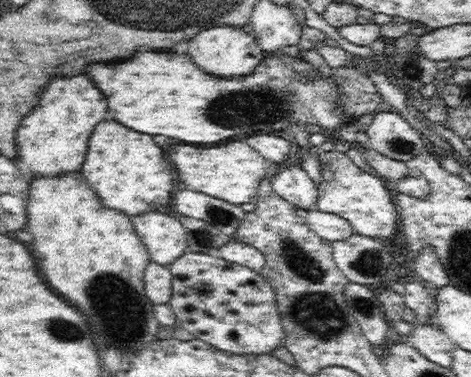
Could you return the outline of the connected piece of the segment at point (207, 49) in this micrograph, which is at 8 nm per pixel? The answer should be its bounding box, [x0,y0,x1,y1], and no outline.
[188,25,265,76]

